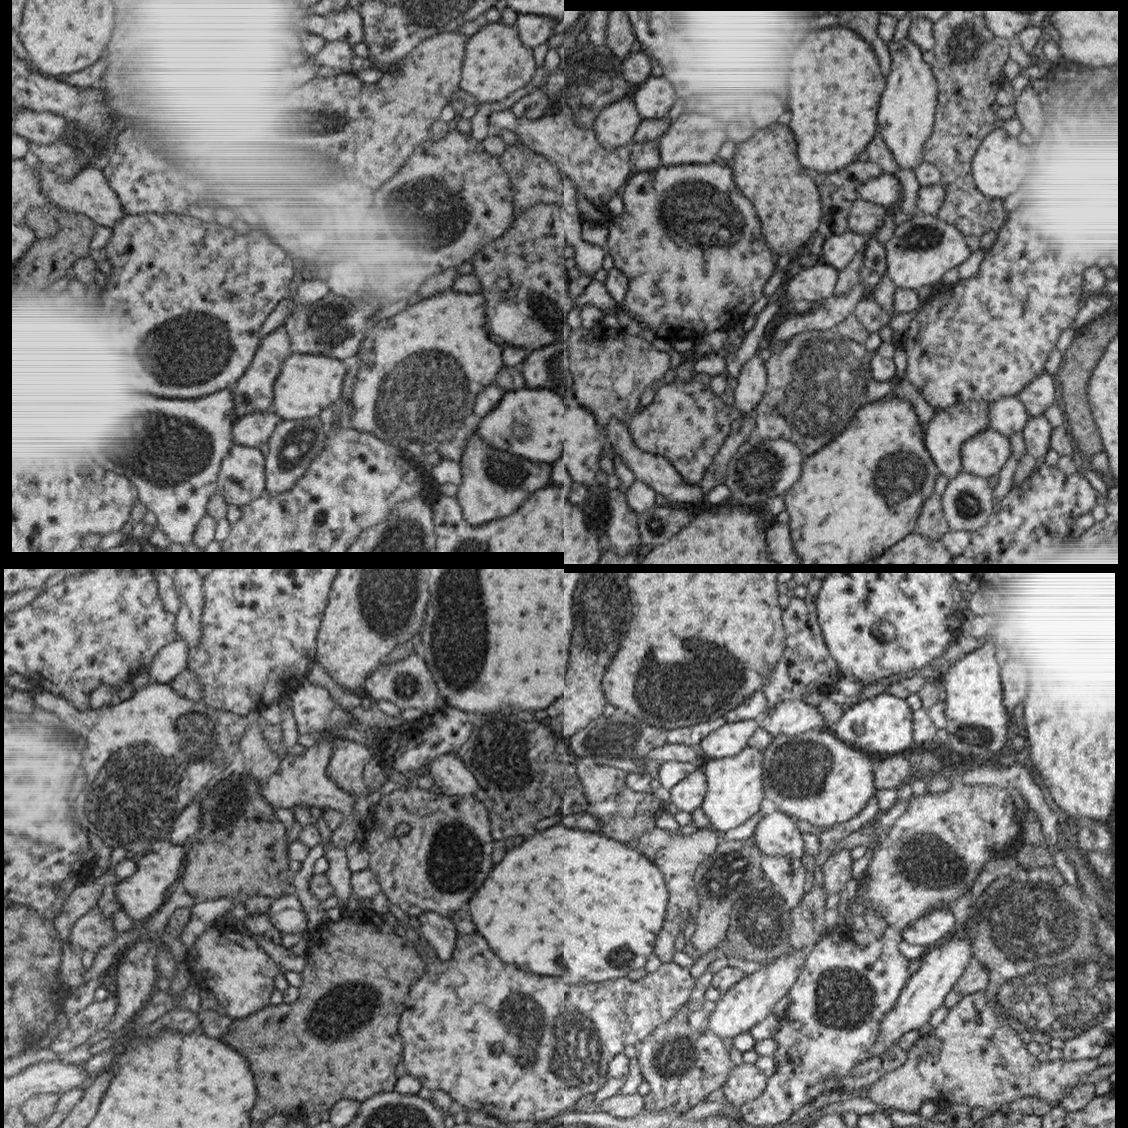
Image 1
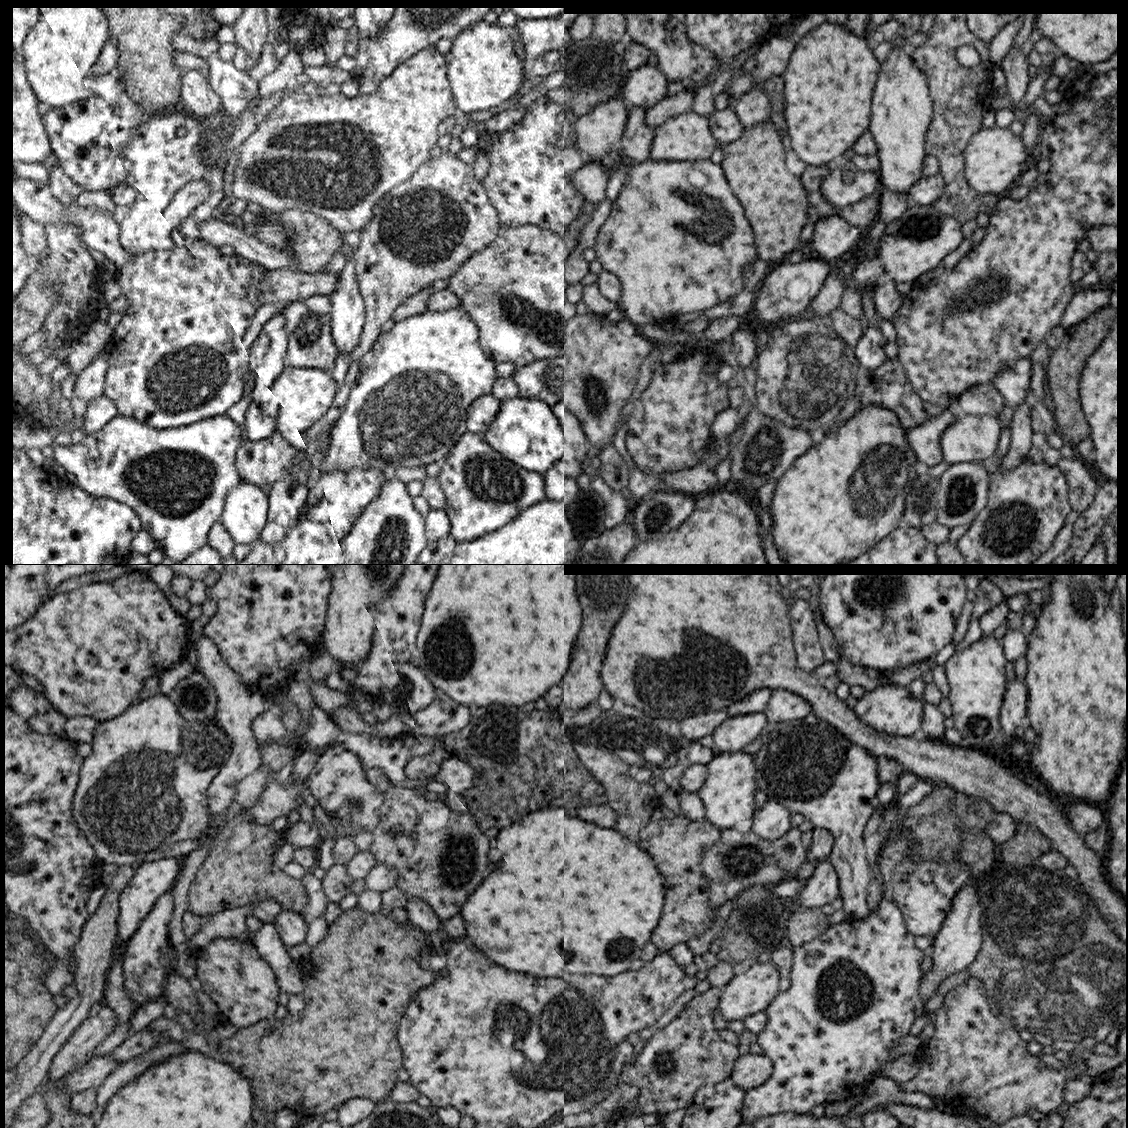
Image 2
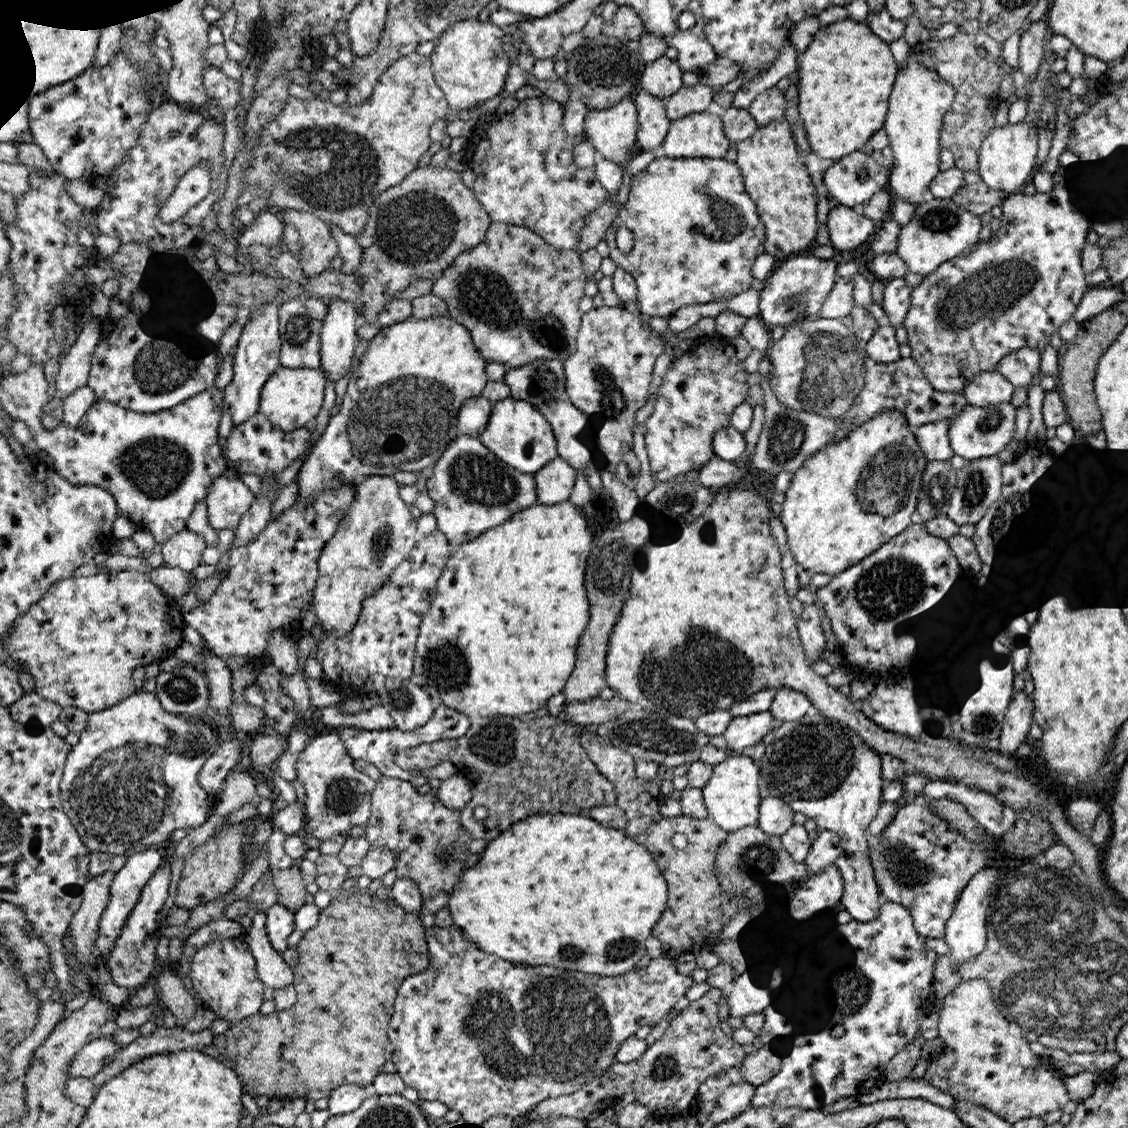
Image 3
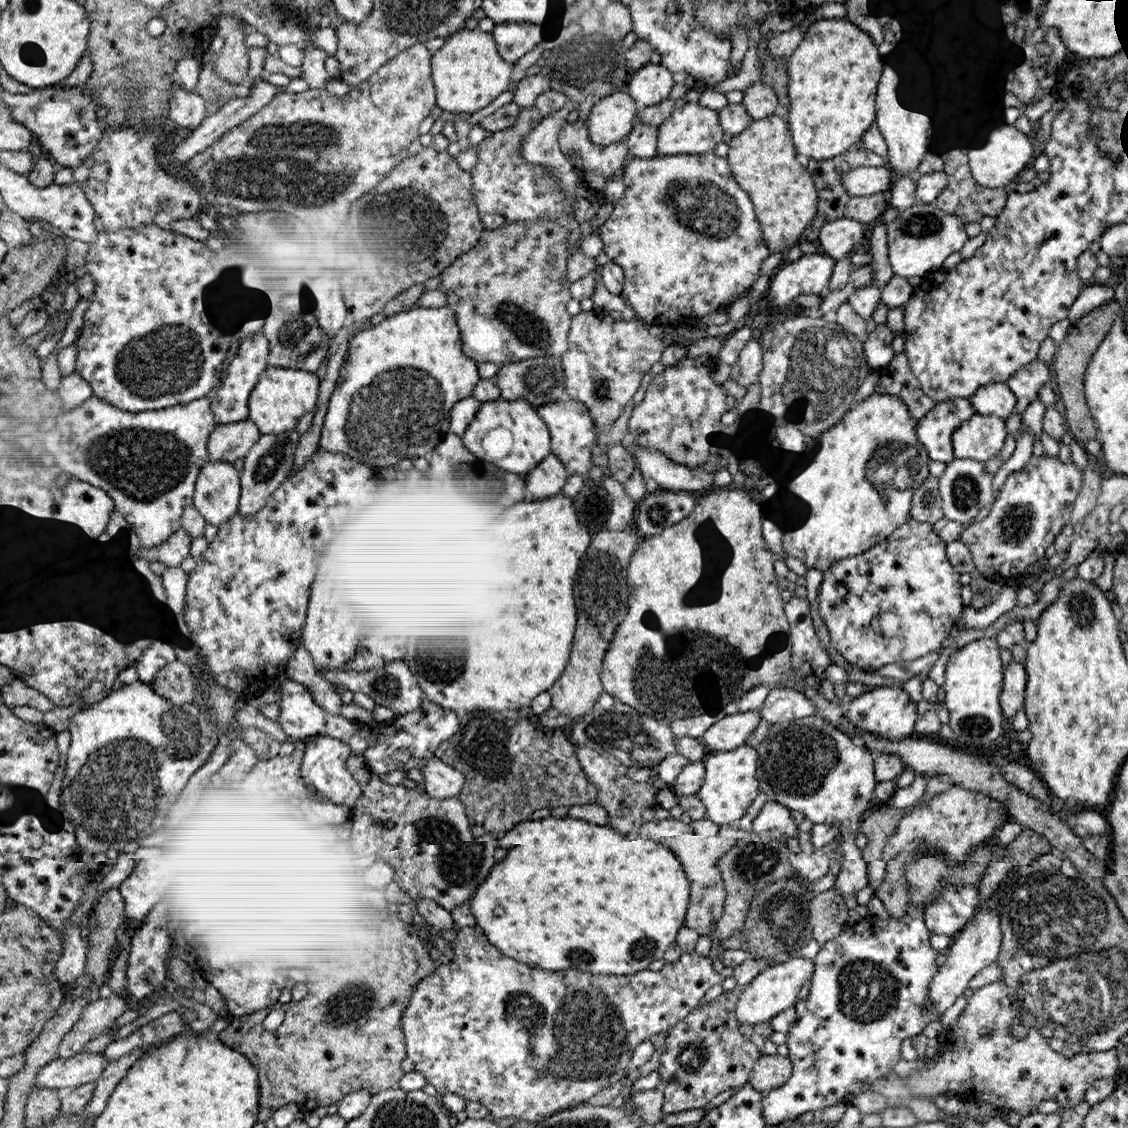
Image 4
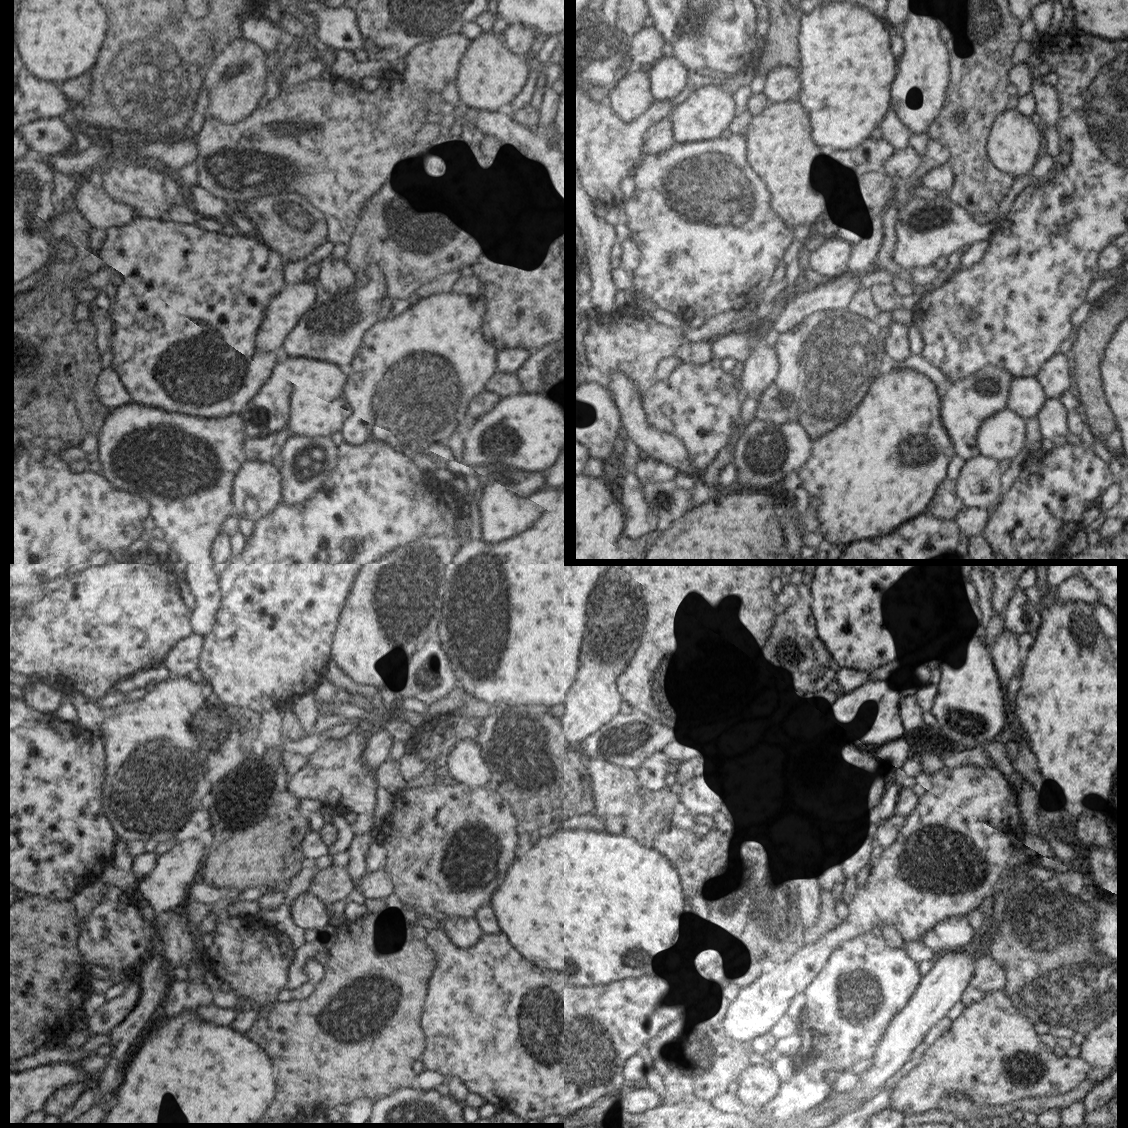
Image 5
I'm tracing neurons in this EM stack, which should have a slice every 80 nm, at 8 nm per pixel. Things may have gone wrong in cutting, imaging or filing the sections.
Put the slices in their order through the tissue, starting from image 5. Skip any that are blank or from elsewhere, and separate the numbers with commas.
5, 1, 4, 2, 3

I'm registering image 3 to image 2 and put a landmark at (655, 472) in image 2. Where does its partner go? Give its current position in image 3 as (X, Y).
(671, 467)

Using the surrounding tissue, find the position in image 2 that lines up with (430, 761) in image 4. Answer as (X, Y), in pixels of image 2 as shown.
(442, 753)

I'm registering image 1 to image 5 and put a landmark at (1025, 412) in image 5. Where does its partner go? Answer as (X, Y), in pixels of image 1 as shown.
(1014, 435)

